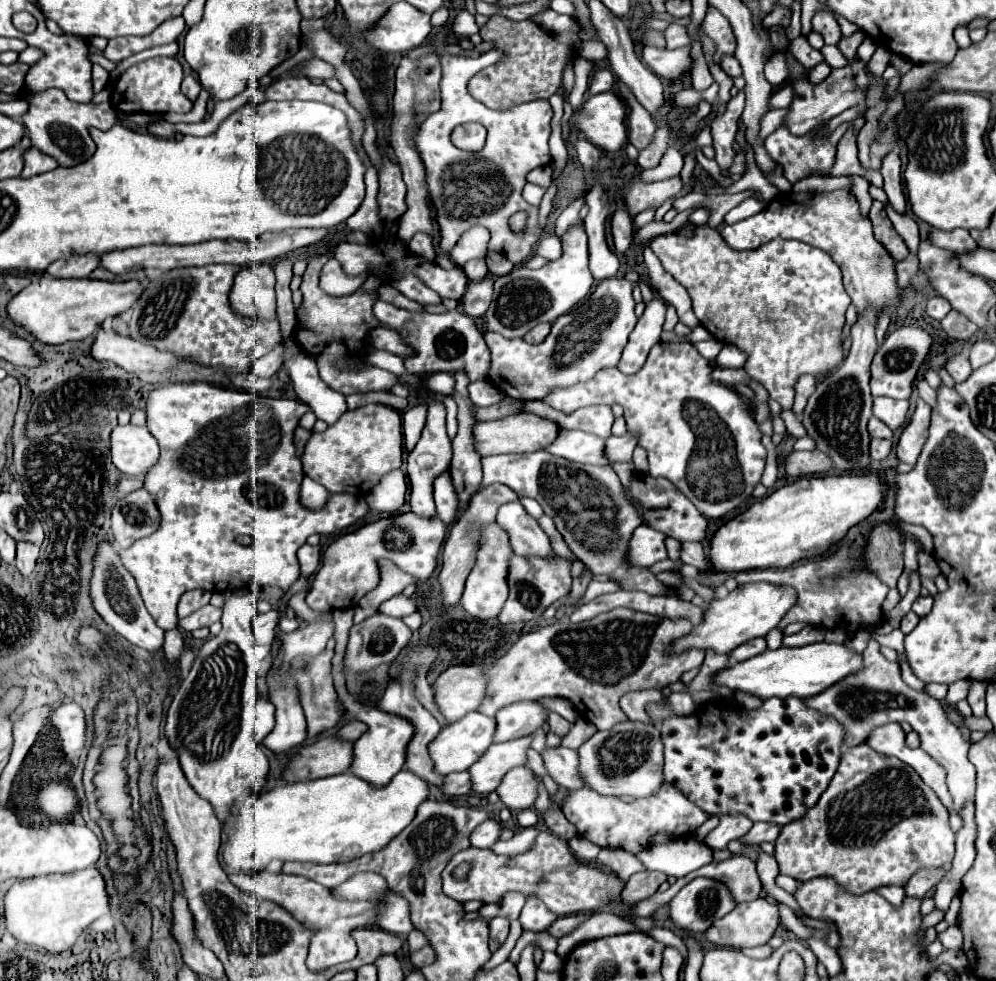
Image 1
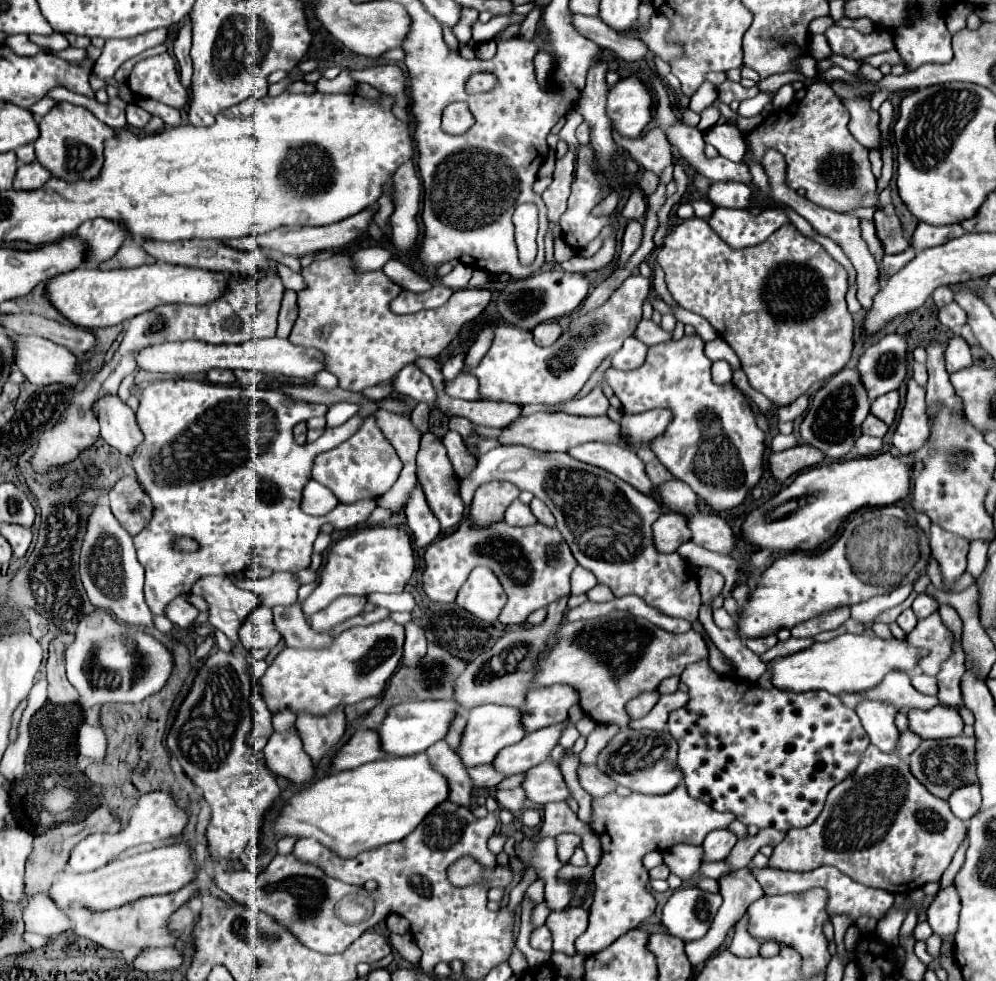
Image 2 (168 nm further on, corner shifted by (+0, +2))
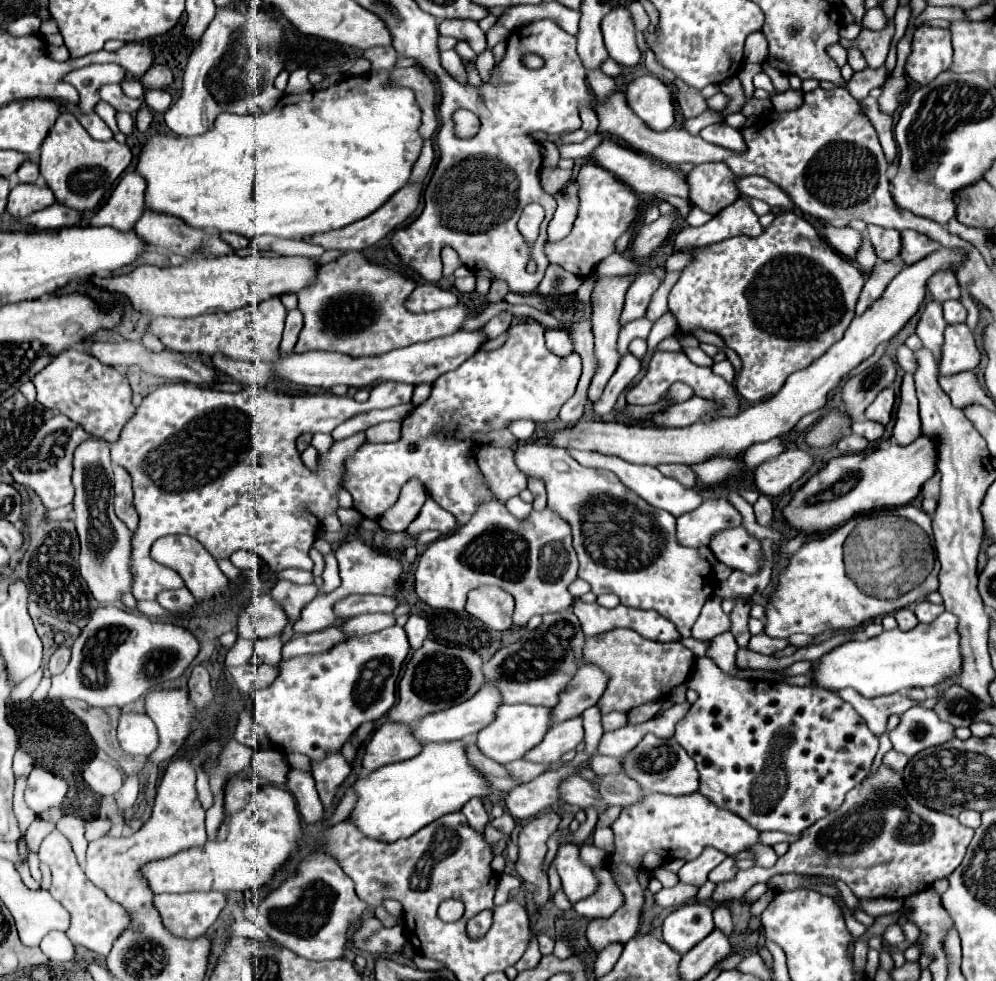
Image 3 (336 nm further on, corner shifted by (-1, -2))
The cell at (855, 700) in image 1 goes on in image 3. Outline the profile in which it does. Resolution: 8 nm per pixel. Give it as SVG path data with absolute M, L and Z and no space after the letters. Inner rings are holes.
M966 809L966 811L962 811L962 813L960 813L958 821L960 821L962 825L970 827L970 829L978 829L978 827L980 827L980 813Z

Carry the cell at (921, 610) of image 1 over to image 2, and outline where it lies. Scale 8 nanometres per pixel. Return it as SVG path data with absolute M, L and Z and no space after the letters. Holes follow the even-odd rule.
M921 593L915 601L913 601L913 611L915 611L915 615L917 615L917 619L925 619L925 617L929 617L931 613L935 613L937 611L937 601L933 599L933 597L929 597L927 593Z

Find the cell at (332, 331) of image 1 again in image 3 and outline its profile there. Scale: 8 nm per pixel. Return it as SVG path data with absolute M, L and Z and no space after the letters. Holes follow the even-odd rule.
M358 251L342 255L320 269L314 285L298 293L298 309L304 315L304 327L294 351L306 353L322 349L352 357L372 357L412 343L446 337L462 327L462 321L468 317L464 305L432 313L408 313L404 301L414 287L416 283L400 271L374 265Z

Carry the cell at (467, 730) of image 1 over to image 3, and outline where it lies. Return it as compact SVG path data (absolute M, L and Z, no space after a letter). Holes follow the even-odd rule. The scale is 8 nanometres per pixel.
M524 703L502 705L496 719L478 733L478 747L486 757L498 763L516 761L522 759L532 747L536 747L550 727L552 727L552 707L524 705Z

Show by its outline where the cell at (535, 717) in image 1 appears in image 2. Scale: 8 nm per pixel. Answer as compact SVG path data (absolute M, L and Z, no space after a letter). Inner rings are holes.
M553 685L547 689L529 691L523 709L523 729L527 733L563 723L567 711L577 703L577 693L567 685Z

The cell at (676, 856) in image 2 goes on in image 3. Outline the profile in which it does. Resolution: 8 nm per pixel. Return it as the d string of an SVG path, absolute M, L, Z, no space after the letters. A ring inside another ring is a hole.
M718 905L714 909L714 923L716 923L716 929L720 929L726 937L732 935L732 929L734 929L732 917L730 917L730 911L724 905Z

